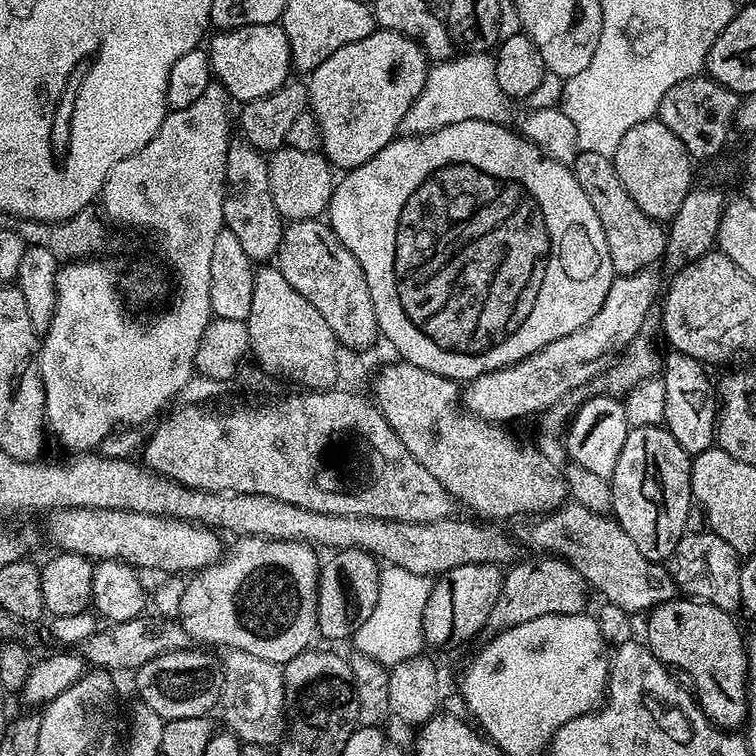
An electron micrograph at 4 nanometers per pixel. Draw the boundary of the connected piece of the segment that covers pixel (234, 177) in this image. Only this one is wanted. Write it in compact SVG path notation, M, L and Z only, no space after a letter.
M236 138L228 145L226 174L224 175L224 226L238 238L242 250L253 262L272 262L277 259L285 219L270 194L269 157L250 146L243 139Z

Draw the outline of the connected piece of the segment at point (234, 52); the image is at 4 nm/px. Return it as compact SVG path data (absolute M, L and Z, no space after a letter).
M279 23L229 28L224 30L222 40L226 40L228 44L224 48L232 48L232 50L224 50L224 54L220 54L226 56L222 58L226 62L220 62L220 72L214 80L228 91L233 101L257 100L274 94L281 86L289 83L291 76L288 75L293 75L294 72L290 42Z

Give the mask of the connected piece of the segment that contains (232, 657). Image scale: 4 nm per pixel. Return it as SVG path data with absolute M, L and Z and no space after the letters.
M228 650L223 656L224 684L220 688L218 708L224 711L227 731L245 744L279 745L286 735L283 667L242 650Z

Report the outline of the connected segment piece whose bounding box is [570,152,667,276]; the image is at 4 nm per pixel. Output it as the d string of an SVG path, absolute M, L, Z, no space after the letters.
M580 152L570 167L578 186L582 186L586 198L590 198L590 206L594 206L598 222L602 222L602 234L606 234L606 250L610 250L613 273L629 276L643 268L652 268L655 260L657 262L663 257L667 246L665 225L638 210L638 202L626 194L626 186L622 186L622 178L618 178L615 159L606 154Z

